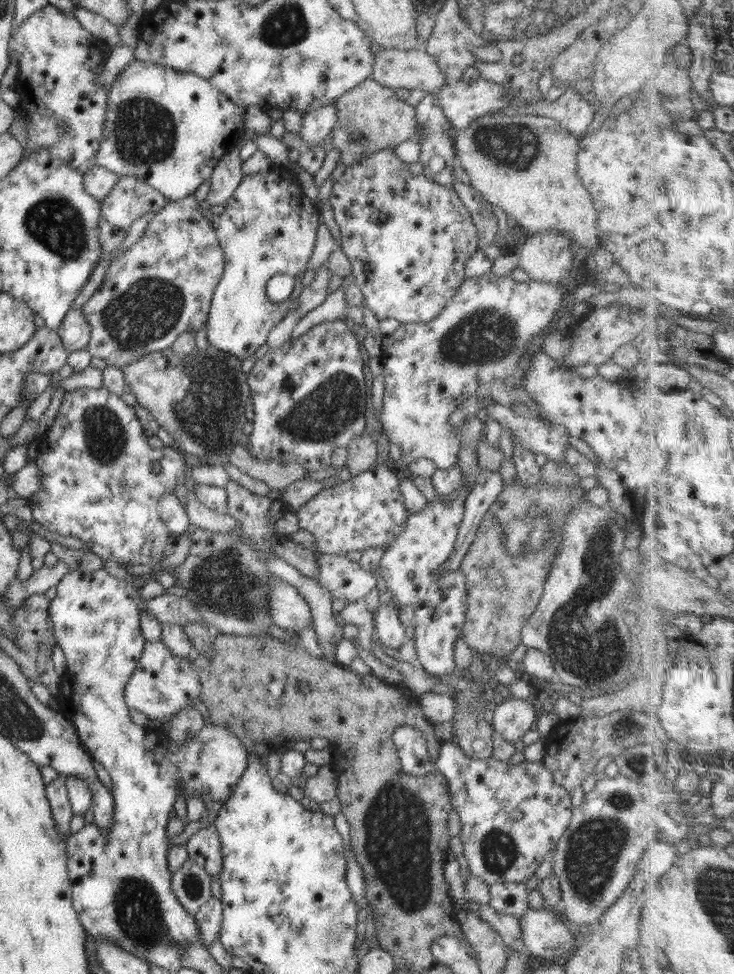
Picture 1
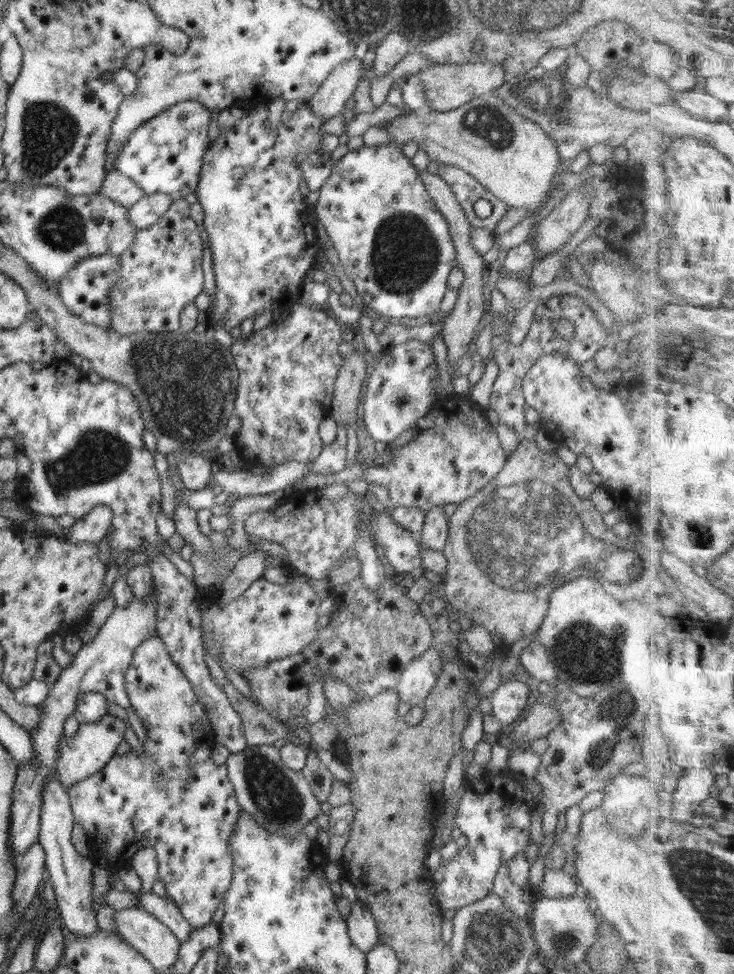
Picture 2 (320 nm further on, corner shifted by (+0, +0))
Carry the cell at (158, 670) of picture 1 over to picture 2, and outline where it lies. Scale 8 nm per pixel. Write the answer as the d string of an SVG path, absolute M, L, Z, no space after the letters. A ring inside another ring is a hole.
M158 634L140 644L136 655L132 657L132 663L125 673L125 689L131 706L136 714L142 718L144 726L148 730L148 740L143 742L144 747L142 752L131 749L131 751L123 755L114 753L113 757L95 775L87 776L83 781L73 784L71 788L72 792L68 792L68 796L72 814L75 818L74 824L78 824L78 826L81 826L86 831L87 840L90 842L90 850L105 852L107 862L109 862L113 874L117 874L120 869L128 871L132 868L131 864L133 863L134 854L138 850L148 847L153 848L156 851L158 859L158 879L164 883L167 896L176 903L176 906L180 909L182 916L189 922L189 925L193 929L198 928L213 921L212 914L214 914L218 904L223 902L224 895L228 888L230 888L233 876L233 860L229 853L229 844L232 833L235 831L235 824L239 819L241 808L237 803L233 784L227 775L227 768L225 765L217 766L212 757L210 757L216 743L206 709L197 699L190 681L182 675L182 671L170 659L170 655L166 651L166 645L162 643L162 639L160 639Z

